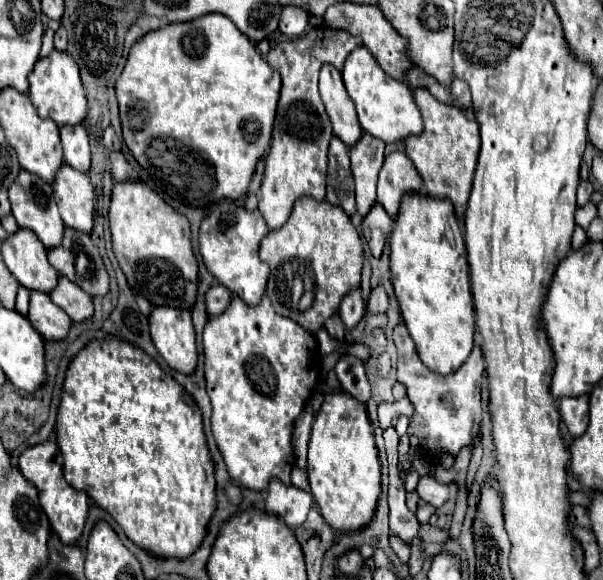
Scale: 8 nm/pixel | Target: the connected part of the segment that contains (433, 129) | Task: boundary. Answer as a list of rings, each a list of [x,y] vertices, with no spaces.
[[[417,88],[413,92],[413,98],[421,112],[425,130],[417,136],[405,138],[405,154],[411,158],[419,176],[423,178],[425,194],[431,198],[447,196],[453,202],[457,216],[463,216],[471,194],[475,162],[479,156],[479,124],[467,118],[457,106],[441,104],[425,88]]]

